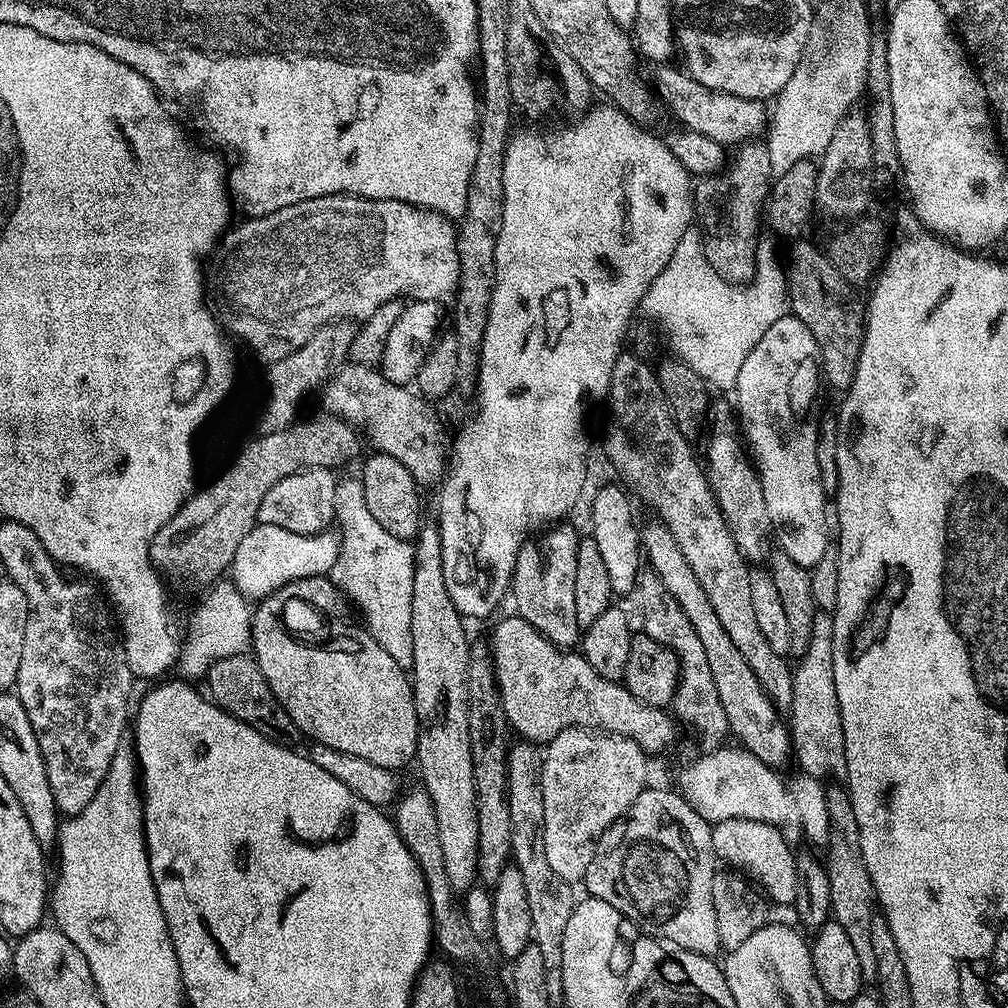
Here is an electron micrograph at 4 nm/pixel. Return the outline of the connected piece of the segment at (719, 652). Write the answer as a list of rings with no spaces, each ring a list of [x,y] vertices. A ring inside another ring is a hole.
[[[659,522],[643,525],[640,528],[640,547],[643,559],[652,567],[657,576],[660,588],[664,589],[674,603],[682,610],[694,628],[694,633],[702,642],[707,661],[710,662],[711,673],[717,686],[718,697],[726,710],[729,730],[739,747],[745,748],[771,768],[780,770],[792,756],[792,734],[785,717],[772,704],[772,700],[762,690],[760,683],[754,678],[750,666],[738,651],[738,646],[730,642],[730,634],[718,622],[718,614],[714,614],[714,606],[710,606],[710,598],[706,598],[706,590],[702,590],[702,582],[694,578],[694,570],[690,570],[690,562],[686,562],[682,550],[678,550],[678,542],[674,542],[674,534],[668,527]]]

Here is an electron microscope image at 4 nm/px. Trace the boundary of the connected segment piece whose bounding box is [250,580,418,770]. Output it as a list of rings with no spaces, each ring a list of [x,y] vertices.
[[[297,580],[282,586],[265,600],[259,601],[251,613],[250,652],[257,666],[262,670],[262,674],[274,694],[274,698],[278,698],[278,702],[286,710],[286,714],[290,714],[290,718],[296,724],[297,733],[304,735],[305,732],[310,738],[309,741],[322,746],[330,746],[334,750],[342,750],[342,754],[354,754],[354,758],[366,758],[366,762],[374,762],[374,766],[401,770],[400,768],[406,767],[408,763],[411,765],[416,759],[416,747],[418,746],[418,714],[414,710],[412,682],[409,673],[405,669],[400,668],[398,662],[394,662],[394,658],[390,658],[390,654],[386,654],[386,650],[382,650],[382,646],[378,646],[378,642],[374,642],[374,638],[367,630],[360,635],[360,648],[356,648],[356,652],[308,652],[308,648],[296,648],[296,644],[292,644],[292,640],[288,640],[288,636],[284,636],[284,632],[280,632],[280,620],[276,620],[276,612],[281,612],[281,608],[284,606],[282,602],[284,597],[286,595],[295,595],[299,587],[300,584]]]

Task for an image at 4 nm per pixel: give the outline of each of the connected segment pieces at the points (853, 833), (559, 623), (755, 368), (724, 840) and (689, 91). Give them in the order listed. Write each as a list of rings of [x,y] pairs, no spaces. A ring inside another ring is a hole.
[[[829,787],[824,793],[826,798],[826,814],[828,815],[828,881],[830,882],[830,902],[832,910],[831,919],[846,930],[850,937],[850,943],[854,945],[854,951],[858,954],[858,966],[862,968],[862,978],[865,982],[875,981],[876,963],[874,962],[874,950],[870,946],[870,918],[874,914],[874,893],[872,879],[866,870],[866,862],[862,858],[862,846],[860,845],[860,827],[858,818],[854,818],[854,806],[852,799],[848,797],[843,787]]]
[[[568,522],[557,523],[544,534],[537,544],[525,542],[518,550],[512,571],[510,596],[516,599],[515,615],[534,626],[534,630],[543,634],[554,647],[572,650],[582,640],[578,613],[574,611],[574,573],[578,566],[581,537],[576,536]]]
[[[785,314],[774,322],[744,354],[742,370],[738,370],[734,391],[734,408],[738,413],[738,423],[746,441],[747,451],[754,461],[757,474],[760,475],[762,498],[766,502],[768,522],[778,543],[779,551],[786,553],[798,566],[811,570],[820,562],[822,554],[830,543],[830,512],[824,509],[826,497],[822,490],[822,478],[818,474],[816,442],[818,432],[808,425],[808,407],[816,396],[816,387],[822,384],[820,371],[820,351],[812,329],[805,326],[797,316]]]
[[[723,820],[715,825],[712,830],[712,848],[716,851],[717,861],[724,860],[729,869],[743,874],[772,904],[795,904],[796,891],[798,890],[798,874],[796,873],[797,853],[791,852],[789,841],[775,828],[766,822],[753,820]]]
[[[660,66],[655,70],[656,72],[656,88],[654,84],[654,92],[666,107],[672,111],[672,116],[677,120],[677,125],[683,126],[687,131],[697,132],[702,134],[705,138],[714,138],[714,142],[725,146],[739,146],[745,142],[751,141],[753,138],[765,131],[769,127],[770,116],[766,111],[764,113],[765,105],[758,100],[751,100],[750,98],[738,98],[730,94],[722,94],[716,90],[710,90],[706,86],[702,86],[698,82],[694,82],[687,72],[681,70],[679,67],[670,68],[671,66]]]

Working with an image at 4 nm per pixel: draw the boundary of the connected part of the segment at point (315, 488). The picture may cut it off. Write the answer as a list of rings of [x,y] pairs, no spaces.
[[[304,468],[301,472],[282,478],[282,482],[274,482],[270,490],[266,490],[266,498],[262,498],[262,506],[258,506],[258,521],[282,530],[290,530],[290,534],[302,534],[316,538],[327,524],[336,519],[334,514],[334,490],[338,476],[331,468]]]

